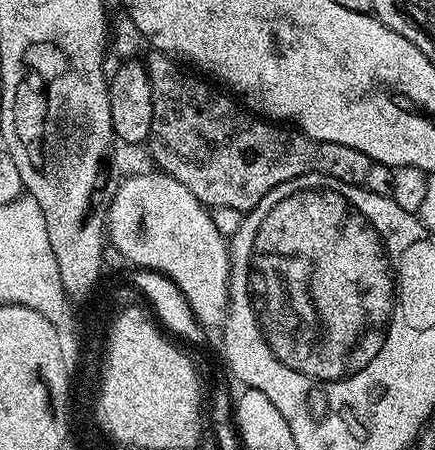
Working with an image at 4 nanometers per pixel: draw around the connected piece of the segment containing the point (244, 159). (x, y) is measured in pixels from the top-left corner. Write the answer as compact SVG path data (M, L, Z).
M151 50L149 54L150 56L145 56L144 62L148 73L148 85L152 85L152 129L148 140L150 155L158 162L155 163L157 170L164 171L176 181L180 181L180 185L184 185L184 189L188 189L192 197L201 201L203 207L223 207L245 213L260 205L264 193L276 189L276 185L308 173L336 177L336 181L345 183L365 184L371 161L364 153L348 149L348 145L321 143L294 129L284 131L283 126L265 121L241 109L225 90L217 86L209 87L208 84L193 79L186 72L189 70L183 69L164 53Z

